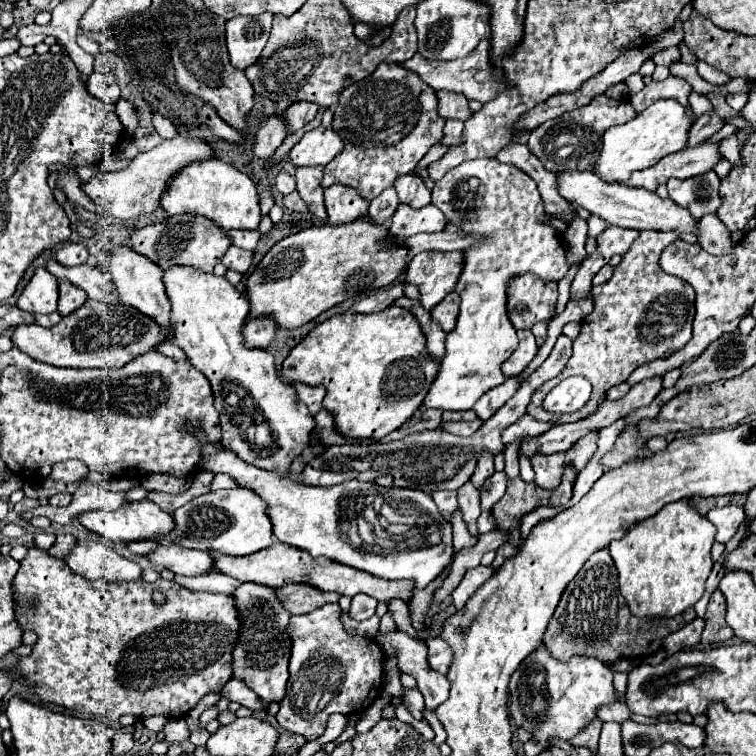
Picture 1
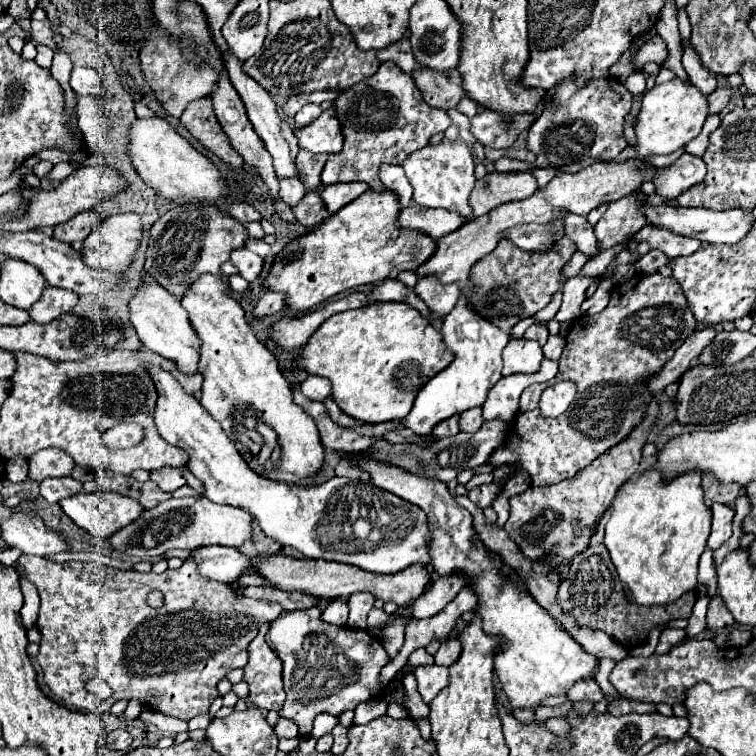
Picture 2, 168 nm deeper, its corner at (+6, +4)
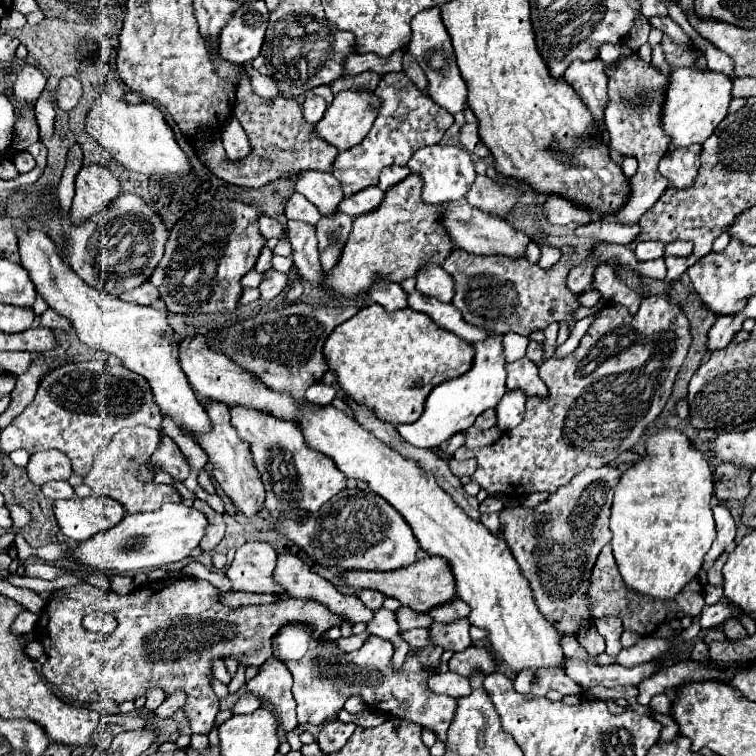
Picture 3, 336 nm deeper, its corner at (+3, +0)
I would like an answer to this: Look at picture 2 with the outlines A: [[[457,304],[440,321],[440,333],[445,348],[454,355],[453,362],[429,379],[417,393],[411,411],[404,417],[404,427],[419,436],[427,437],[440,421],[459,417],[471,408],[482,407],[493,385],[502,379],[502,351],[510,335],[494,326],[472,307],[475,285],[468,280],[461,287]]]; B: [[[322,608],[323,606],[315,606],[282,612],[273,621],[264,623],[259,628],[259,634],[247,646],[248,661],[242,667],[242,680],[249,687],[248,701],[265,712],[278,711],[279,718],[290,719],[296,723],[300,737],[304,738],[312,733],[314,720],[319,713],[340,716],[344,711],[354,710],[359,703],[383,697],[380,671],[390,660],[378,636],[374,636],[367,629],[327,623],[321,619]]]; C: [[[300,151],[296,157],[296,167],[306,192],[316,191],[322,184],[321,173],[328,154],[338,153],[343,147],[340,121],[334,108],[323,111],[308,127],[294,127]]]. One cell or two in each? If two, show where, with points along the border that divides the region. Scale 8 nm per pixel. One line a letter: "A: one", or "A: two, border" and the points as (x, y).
A: one
B: two, border (270, 622), (265, 642), (281, 662), (281, 680), (285, 694), (278, 712)
C: two, border (300, 150), (304, 149), (313, 153), (327, 154)

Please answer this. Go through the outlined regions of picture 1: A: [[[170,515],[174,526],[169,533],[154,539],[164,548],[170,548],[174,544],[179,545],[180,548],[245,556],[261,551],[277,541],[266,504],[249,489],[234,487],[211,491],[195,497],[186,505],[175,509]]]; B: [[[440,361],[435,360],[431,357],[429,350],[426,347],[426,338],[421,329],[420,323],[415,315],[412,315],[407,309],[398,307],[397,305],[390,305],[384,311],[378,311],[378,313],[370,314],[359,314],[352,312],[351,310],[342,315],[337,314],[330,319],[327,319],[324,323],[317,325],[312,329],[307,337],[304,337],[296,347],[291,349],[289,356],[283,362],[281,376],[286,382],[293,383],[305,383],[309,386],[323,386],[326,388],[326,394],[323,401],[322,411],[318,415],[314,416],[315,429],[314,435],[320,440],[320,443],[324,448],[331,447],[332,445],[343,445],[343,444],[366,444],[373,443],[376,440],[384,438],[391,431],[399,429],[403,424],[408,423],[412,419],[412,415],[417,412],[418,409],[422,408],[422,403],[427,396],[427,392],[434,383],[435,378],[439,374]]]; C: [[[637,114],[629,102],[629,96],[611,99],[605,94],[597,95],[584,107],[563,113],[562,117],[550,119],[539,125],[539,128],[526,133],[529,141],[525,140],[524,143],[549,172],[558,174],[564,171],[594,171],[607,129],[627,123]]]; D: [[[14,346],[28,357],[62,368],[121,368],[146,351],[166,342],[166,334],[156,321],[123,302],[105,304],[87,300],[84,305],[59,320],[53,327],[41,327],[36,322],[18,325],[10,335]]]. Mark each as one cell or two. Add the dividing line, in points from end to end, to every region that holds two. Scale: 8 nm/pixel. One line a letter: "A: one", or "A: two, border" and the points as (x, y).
A: one
B: two, border (323, 408), (331, 414), (335, 427), (341, 433), (349, 437), (372, 437), (374, 439)
C: one
D: one

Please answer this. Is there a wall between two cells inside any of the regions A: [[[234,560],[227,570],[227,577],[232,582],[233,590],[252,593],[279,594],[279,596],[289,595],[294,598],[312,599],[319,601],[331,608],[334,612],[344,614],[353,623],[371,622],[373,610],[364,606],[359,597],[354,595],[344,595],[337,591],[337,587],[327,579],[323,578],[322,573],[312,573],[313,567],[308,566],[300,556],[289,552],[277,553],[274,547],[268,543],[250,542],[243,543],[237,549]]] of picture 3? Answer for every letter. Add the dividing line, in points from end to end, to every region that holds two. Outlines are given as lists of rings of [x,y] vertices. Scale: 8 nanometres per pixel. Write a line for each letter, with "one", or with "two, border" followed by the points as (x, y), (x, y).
A: two, border (278, 553), (276, 555), (274, 578), (287, 594)

